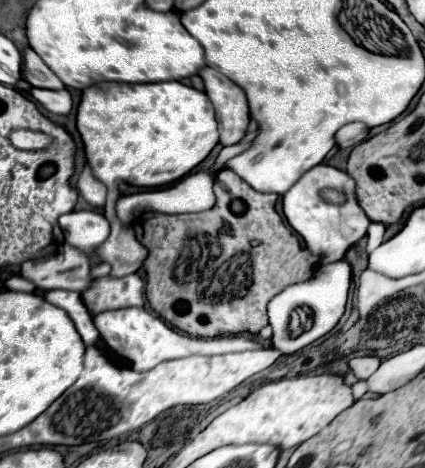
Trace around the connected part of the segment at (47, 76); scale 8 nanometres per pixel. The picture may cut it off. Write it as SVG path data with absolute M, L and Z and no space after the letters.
M24 49L24 81L40 89L64 89L62 81L44 65L44 61L32 49Z

